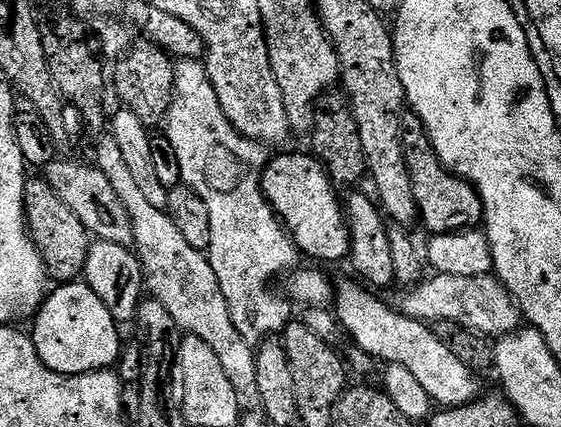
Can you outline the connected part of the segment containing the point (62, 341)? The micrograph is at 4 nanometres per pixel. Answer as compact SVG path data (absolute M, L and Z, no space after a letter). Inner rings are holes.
M64 283L49 292L31 322L32 348L50 371L64 377L115 366L120 357L118 322L87 283Z

